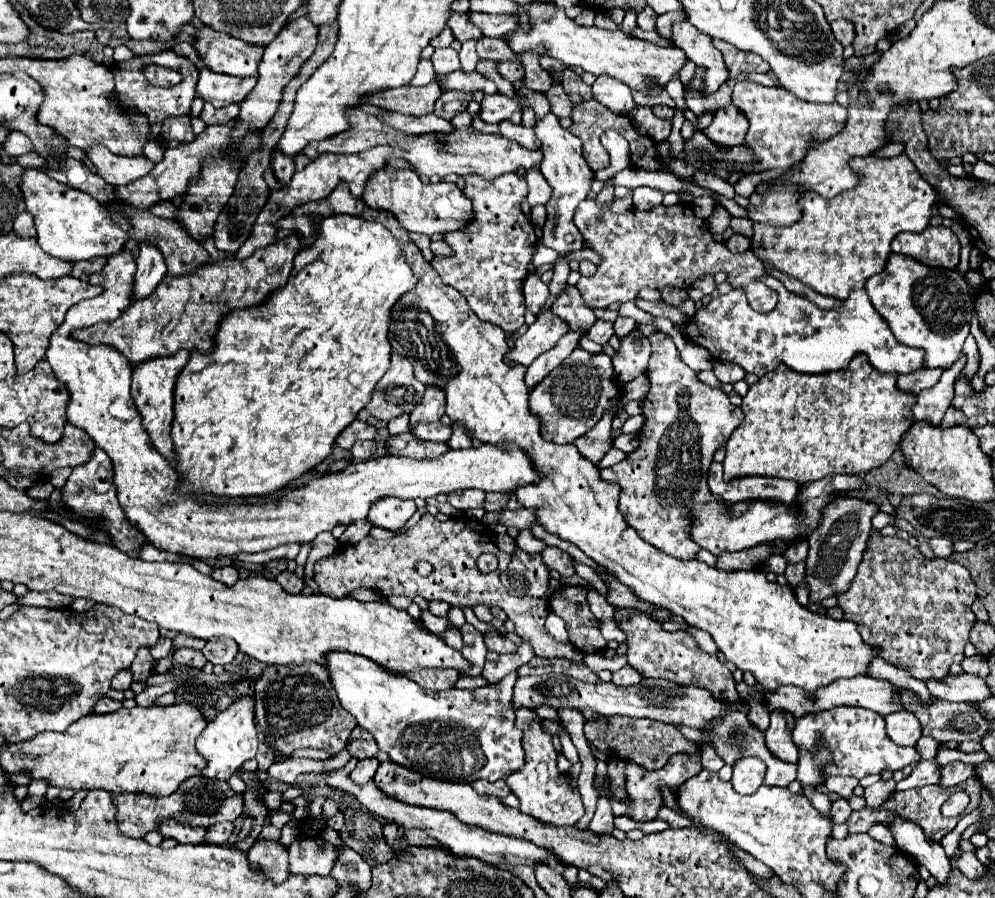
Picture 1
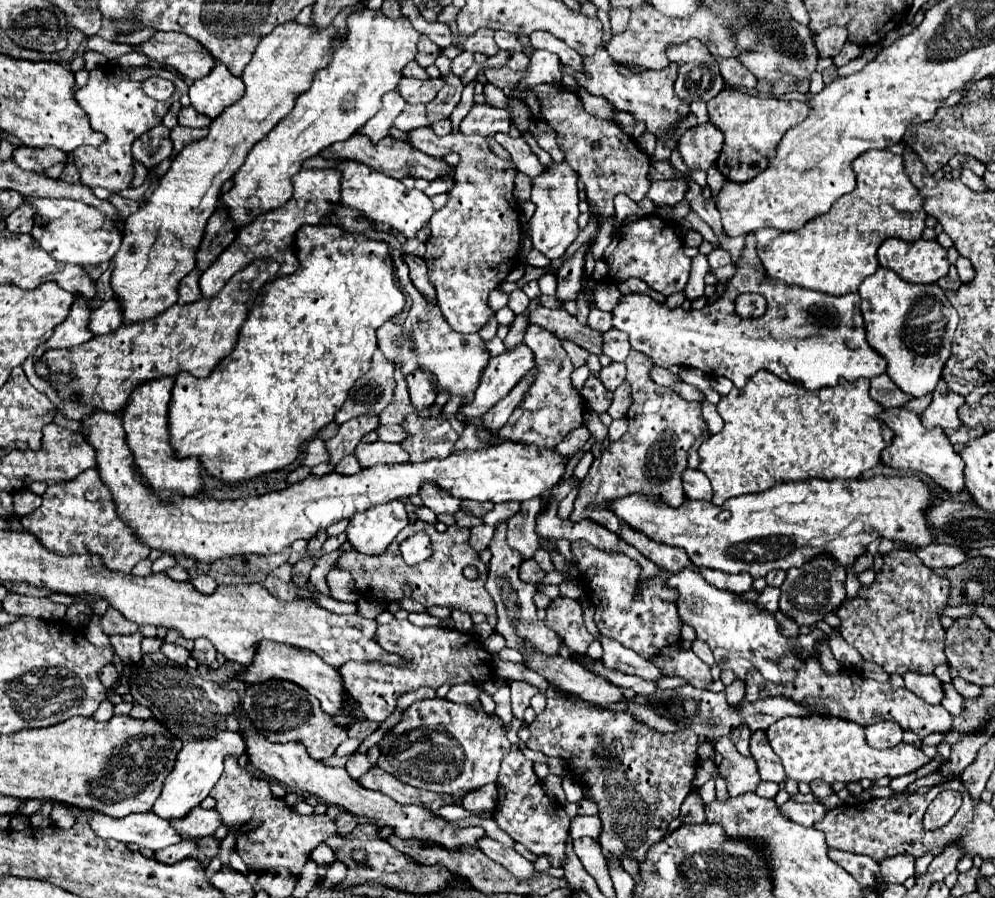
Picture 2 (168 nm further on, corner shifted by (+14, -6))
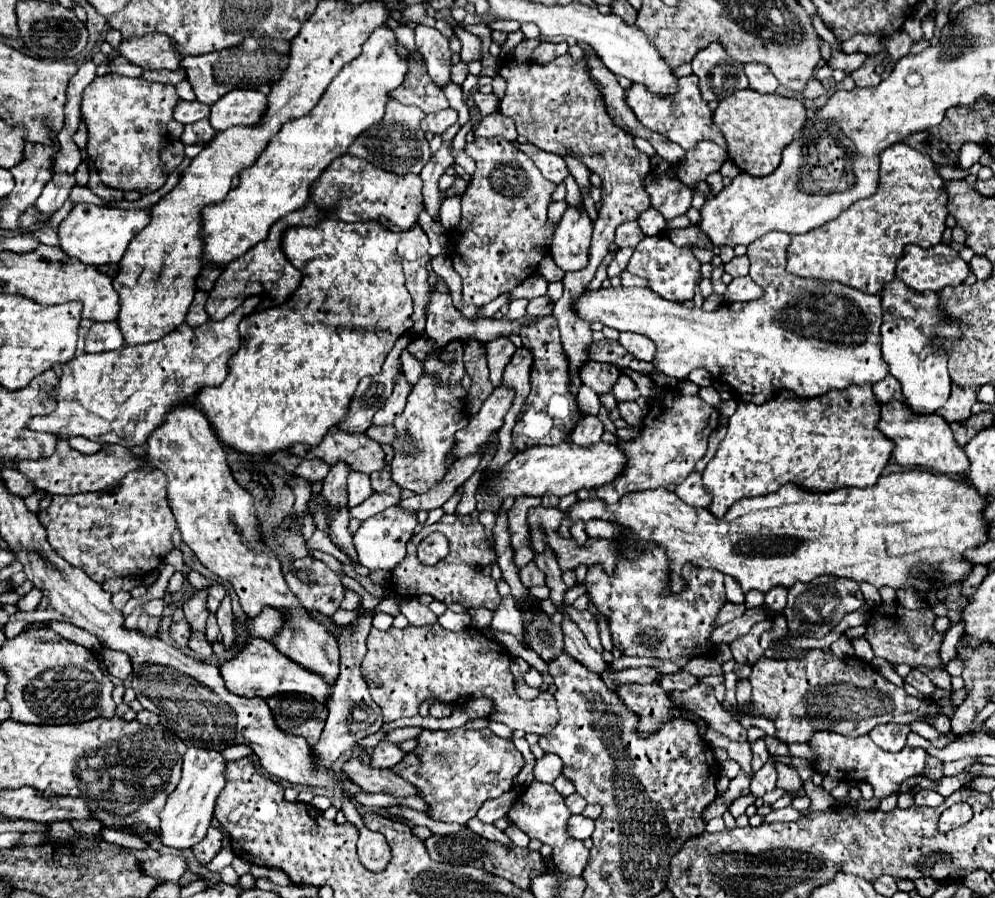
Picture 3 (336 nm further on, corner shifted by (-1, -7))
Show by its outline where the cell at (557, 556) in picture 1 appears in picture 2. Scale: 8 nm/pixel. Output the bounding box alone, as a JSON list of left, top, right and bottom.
[519,560,545,584]

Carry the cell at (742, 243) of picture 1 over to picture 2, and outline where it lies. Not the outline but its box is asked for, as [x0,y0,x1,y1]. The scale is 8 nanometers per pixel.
[709,250,733,270]

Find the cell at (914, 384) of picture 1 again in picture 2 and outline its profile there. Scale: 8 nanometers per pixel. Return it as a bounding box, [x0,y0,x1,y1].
[871,374,911,408]

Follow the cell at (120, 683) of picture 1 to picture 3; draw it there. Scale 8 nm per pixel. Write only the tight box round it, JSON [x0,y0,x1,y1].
[100,647,132,681]

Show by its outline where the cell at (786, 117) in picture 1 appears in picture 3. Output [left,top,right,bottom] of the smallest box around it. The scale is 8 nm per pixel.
[714,89,806,177]

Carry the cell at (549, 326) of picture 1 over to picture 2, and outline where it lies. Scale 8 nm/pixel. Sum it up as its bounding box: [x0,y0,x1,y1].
[455,344,533,424]

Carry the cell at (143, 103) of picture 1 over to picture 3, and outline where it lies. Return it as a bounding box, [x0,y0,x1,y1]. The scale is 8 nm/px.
[82,73,180,193]

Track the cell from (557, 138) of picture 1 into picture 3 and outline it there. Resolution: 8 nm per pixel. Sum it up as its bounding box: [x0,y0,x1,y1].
[550,205,594,271]

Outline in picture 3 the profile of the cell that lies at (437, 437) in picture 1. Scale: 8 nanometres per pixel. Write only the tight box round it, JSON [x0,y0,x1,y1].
[366,425,396,443]

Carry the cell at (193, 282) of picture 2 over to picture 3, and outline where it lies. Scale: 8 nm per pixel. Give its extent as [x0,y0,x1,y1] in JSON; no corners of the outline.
[186,291,208,325]

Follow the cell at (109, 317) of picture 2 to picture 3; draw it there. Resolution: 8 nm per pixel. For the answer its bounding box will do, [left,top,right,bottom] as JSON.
[86,321,124,353]

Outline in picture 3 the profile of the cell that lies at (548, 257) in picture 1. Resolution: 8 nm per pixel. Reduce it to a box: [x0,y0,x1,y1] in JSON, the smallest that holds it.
[538,255,564,281]

